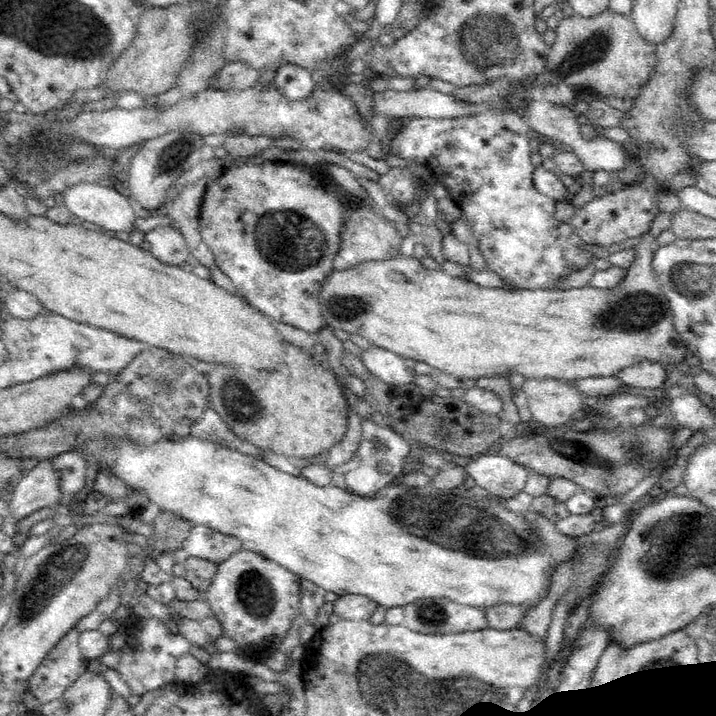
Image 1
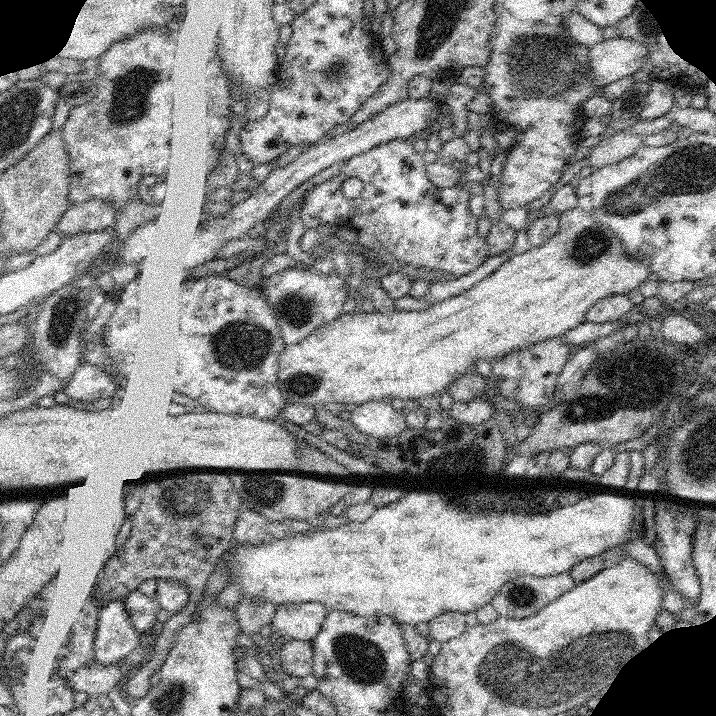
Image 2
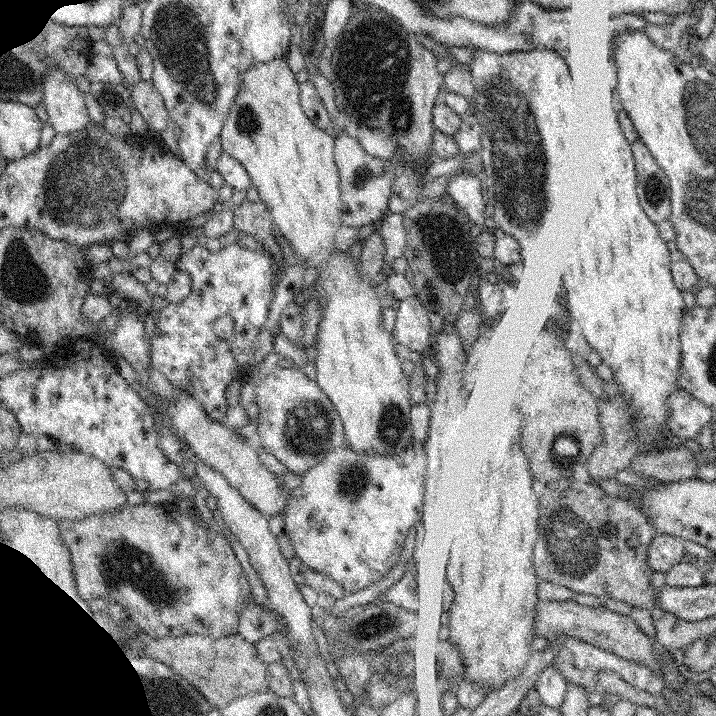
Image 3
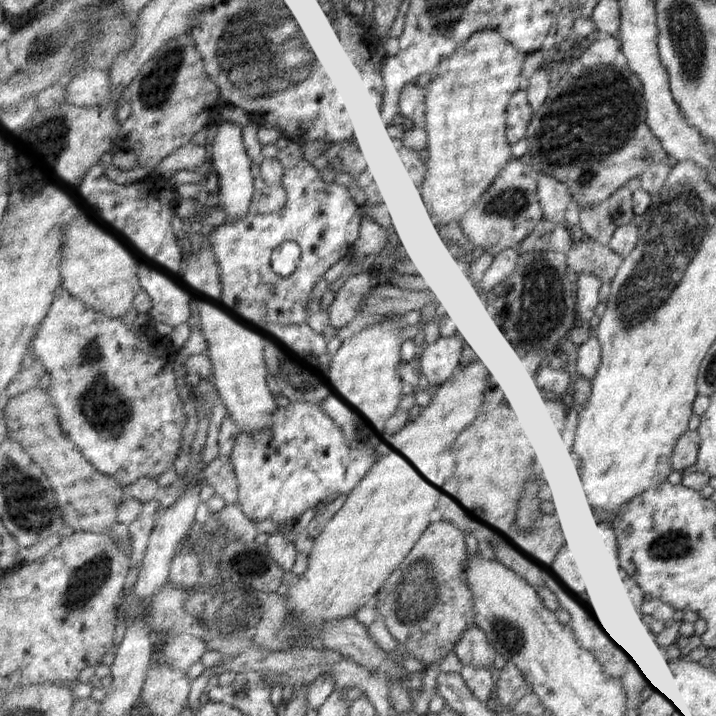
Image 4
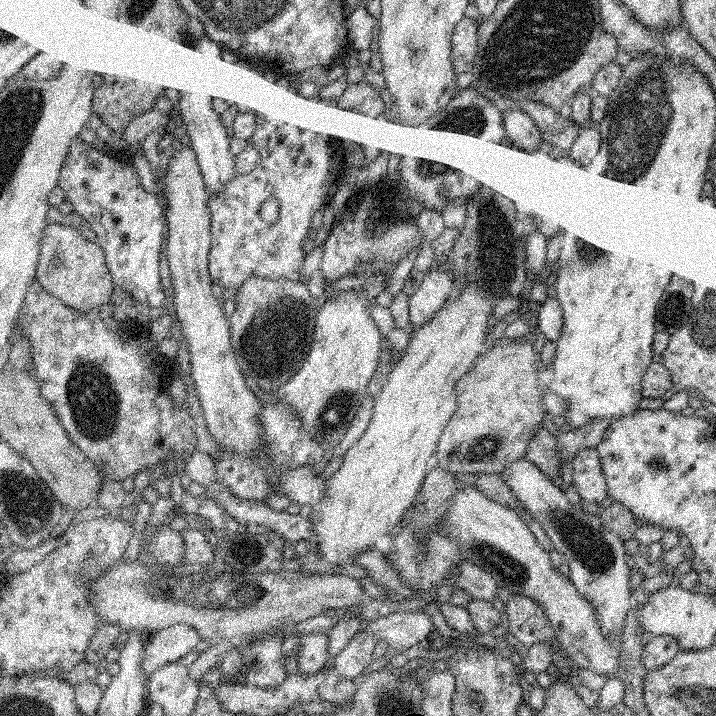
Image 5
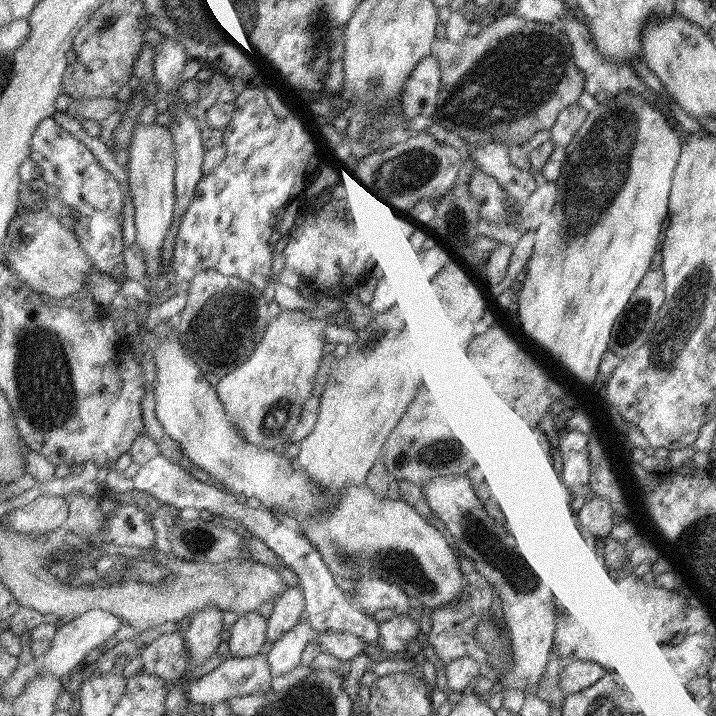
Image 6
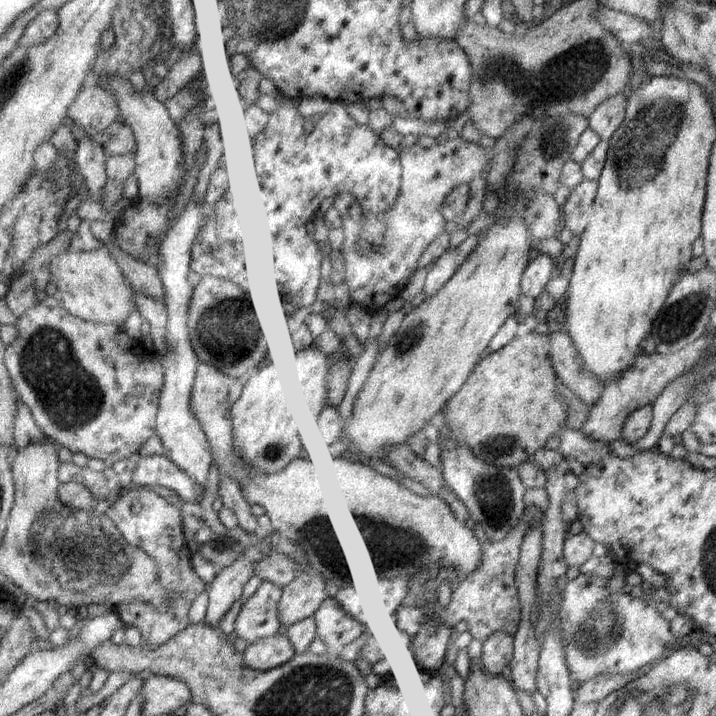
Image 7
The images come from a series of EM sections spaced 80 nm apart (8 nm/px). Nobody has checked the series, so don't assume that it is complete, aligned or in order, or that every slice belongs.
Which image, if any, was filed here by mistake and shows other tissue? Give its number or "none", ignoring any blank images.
none

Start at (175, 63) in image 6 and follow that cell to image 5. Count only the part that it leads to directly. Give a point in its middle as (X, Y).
(212, 143)

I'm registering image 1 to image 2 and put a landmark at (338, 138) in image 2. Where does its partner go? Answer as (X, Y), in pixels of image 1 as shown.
(458, 97)

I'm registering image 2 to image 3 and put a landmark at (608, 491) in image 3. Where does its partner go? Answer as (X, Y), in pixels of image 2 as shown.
(231, 533)

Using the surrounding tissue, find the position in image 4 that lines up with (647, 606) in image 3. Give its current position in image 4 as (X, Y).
(436, 686)

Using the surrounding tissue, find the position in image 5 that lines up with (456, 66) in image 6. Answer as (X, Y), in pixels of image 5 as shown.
(488, 28)

